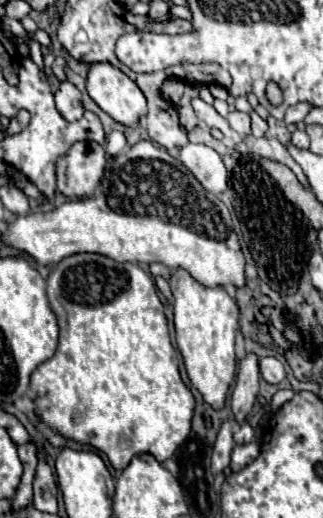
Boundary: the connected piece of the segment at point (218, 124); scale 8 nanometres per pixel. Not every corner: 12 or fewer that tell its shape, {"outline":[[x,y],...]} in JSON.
{"outline":[[192,98],[196,116],[212,128],[240,142],[230,130],[228,120],[200,98]]}

